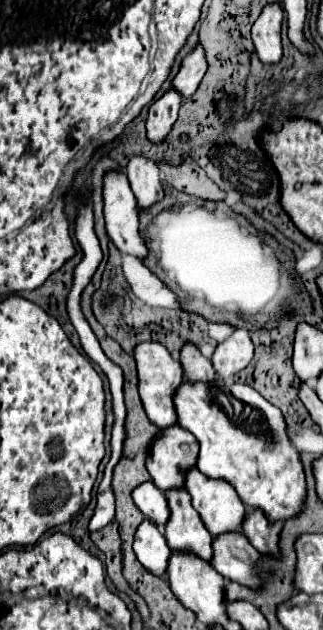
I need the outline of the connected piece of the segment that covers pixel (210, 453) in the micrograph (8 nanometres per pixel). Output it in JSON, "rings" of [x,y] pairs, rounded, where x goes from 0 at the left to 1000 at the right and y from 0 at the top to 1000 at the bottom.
{"rings":[[[687,603],[656,610],[563,610],[539,632],[551,651],[551,673],[594,686],[619,705],[619,727],[613,746],[632,749],[644,759],[693,762],[724,771],[743,794],[774,810],[811,810],[836,832],[885,829],[923,819],[947,800],[947,752],[941,737],[929,730],[929,717],[904,708],[898,692],[885,689],[885,670],[873,654],[842,644],[811,625],[799,625],[780,613],[724,610],[706,616]]]}

